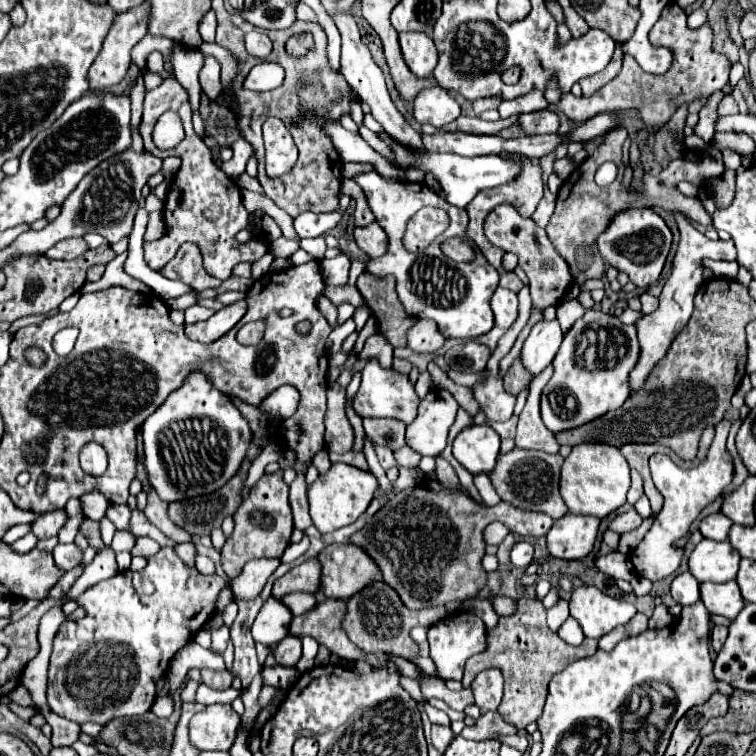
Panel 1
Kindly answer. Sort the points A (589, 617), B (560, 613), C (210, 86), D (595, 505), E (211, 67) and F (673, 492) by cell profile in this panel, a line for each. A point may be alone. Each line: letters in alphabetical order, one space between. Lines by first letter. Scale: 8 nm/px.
A
B
C E
D
F

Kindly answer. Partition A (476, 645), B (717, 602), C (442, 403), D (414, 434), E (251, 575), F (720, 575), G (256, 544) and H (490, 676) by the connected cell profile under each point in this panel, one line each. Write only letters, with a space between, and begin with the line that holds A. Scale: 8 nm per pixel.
A
B
C D
E
F
G
H

